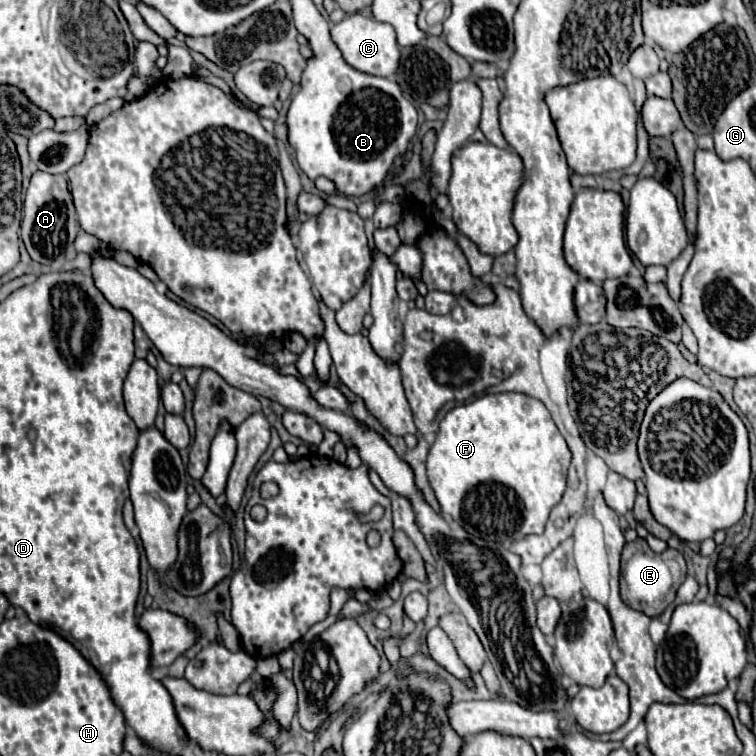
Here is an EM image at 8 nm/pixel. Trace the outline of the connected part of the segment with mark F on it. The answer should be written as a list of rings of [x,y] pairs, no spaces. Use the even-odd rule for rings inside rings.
[[[495,393],[451,409],[427,457],[427,477],[445,515],[451,515],[471,537],[489,543],[515,543],[545,531],[549,511],[561,501],[571,451],[547,407],[523,393]]]

